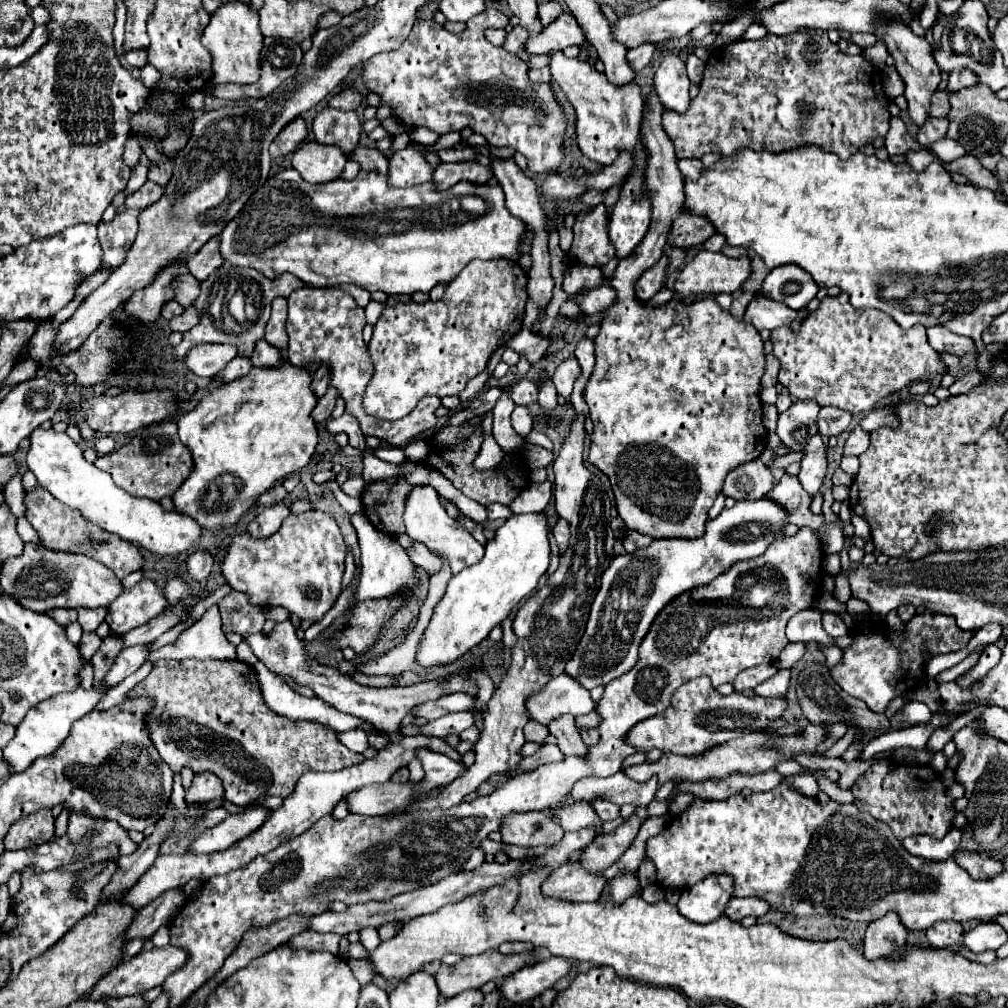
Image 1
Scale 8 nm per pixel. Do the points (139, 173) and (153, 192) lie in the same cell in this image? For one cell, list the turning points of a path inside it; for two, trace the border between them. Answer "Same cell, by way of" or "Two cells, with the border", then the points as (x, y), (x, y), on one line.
Two cells, with the border (126, 197), (135, 194), (149, 179)

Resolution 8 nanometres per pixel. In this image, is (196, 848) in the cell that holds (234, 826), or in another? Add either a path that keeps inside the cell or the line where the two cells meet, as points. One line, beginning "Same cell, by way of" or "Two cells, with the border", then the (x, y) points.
Same cell, by way of (199, 847)

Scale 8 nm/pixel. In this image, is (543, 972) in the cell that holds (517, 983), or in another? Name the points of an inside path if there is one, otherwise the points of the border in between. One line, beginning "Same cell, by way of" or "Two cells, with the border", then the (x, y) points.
Same cell, by way of (530, 980)

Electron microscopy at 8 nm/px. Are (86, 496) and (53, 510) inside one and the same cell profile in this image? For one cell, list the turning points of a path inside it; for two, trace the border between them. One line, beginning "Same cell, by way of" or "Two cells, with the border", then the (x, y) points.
Two cells, with the border (39, 485), (42, 485), (62, 504), (79, 510), (80, 514), (88, 522), (93, 522), (102, 530), (118, 534), (122, 540), (135, 544), (140, 549)

